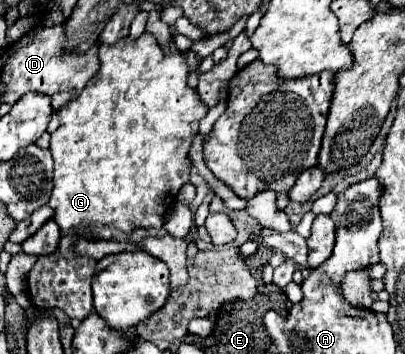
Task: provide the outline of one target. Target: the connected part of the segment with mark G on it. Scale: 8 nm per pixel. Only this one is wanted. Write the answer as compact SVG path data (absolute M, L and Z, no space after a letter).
M142 34L136 40L122 40L114 46L100 46L100 70L94 76L94 80L90 80L86 84L86 88L80 92L78 98L74 98L70 102L70 106L58 110L60 116L60 126L56 132L52 132L52 140L50 140L50 152L54 158L54 188L48 200L48 206L54 208L54 220L58 222L62 234L78 234L78 236L92 236L98 240L116 240L116 242L128 242L130 234L134 234L134 226L142 226L142 230L158 230L164 226L164 218L166 212L170 210L170 206L176 202L176 194L178 190L188 182L190 176L190 160L188 160L188 148L192 144L192 134L198 132L198 124L200 120L206 116L208 108L206 104L198 98L198 92L188 88L186 84L188 78L188 66L184 64L184 56L174 50L170 54L164 54L164 50L158 46L156 38L150 34Z

